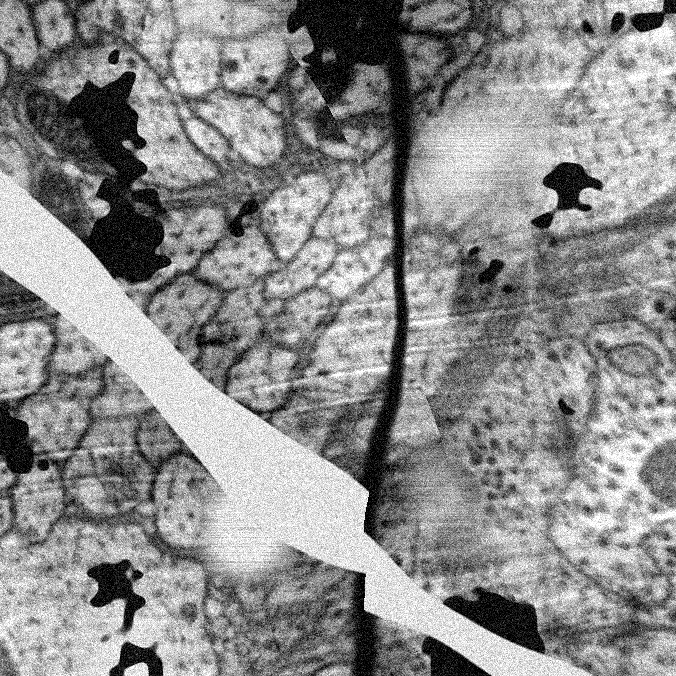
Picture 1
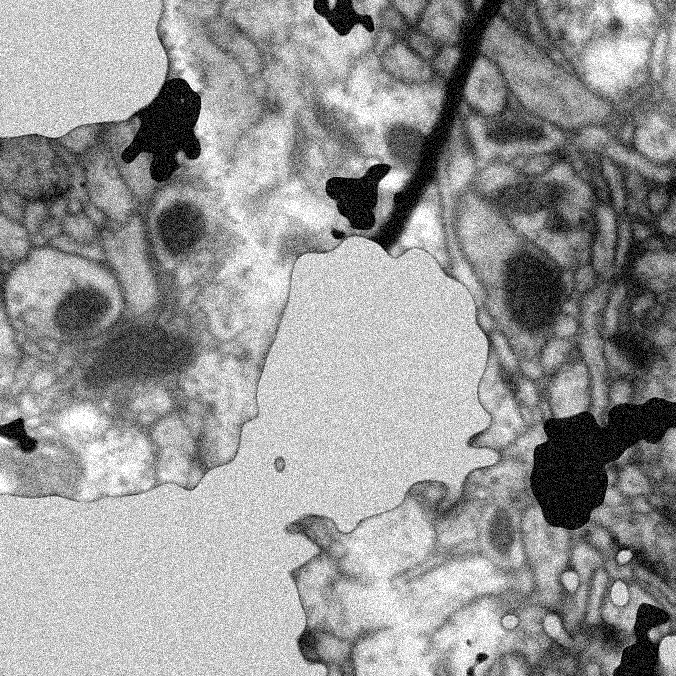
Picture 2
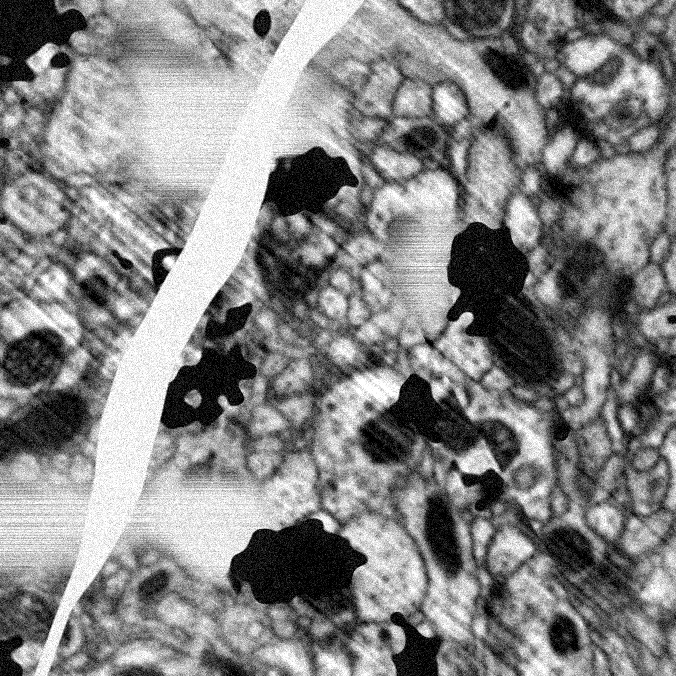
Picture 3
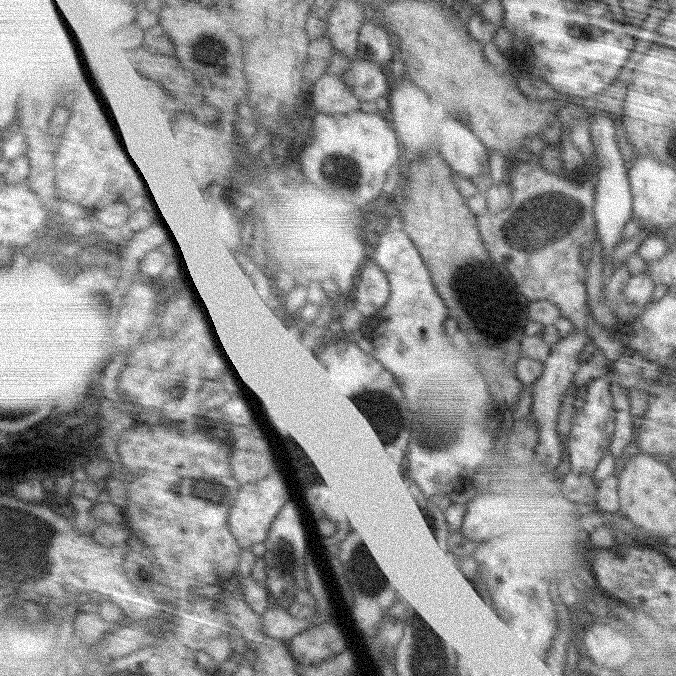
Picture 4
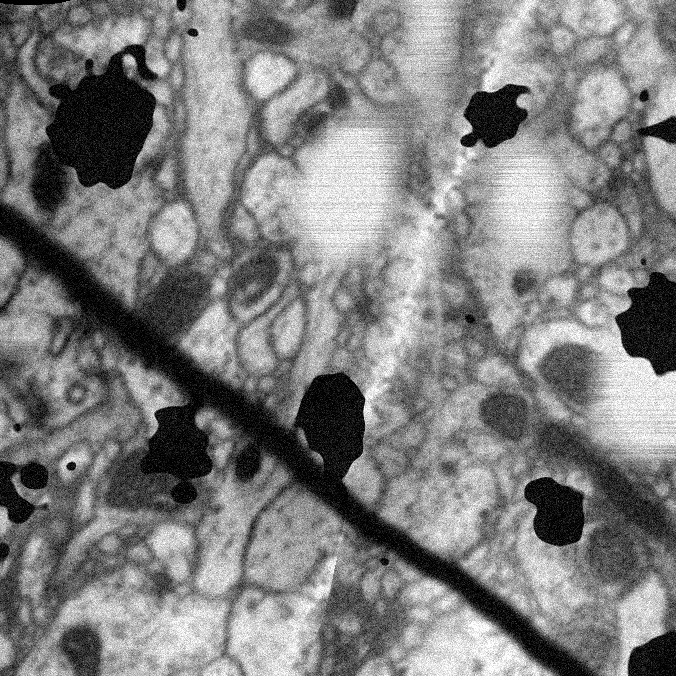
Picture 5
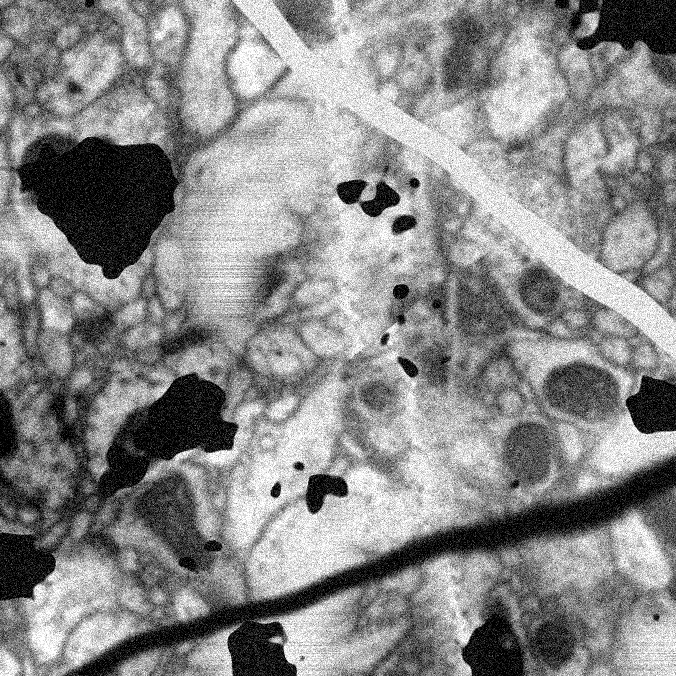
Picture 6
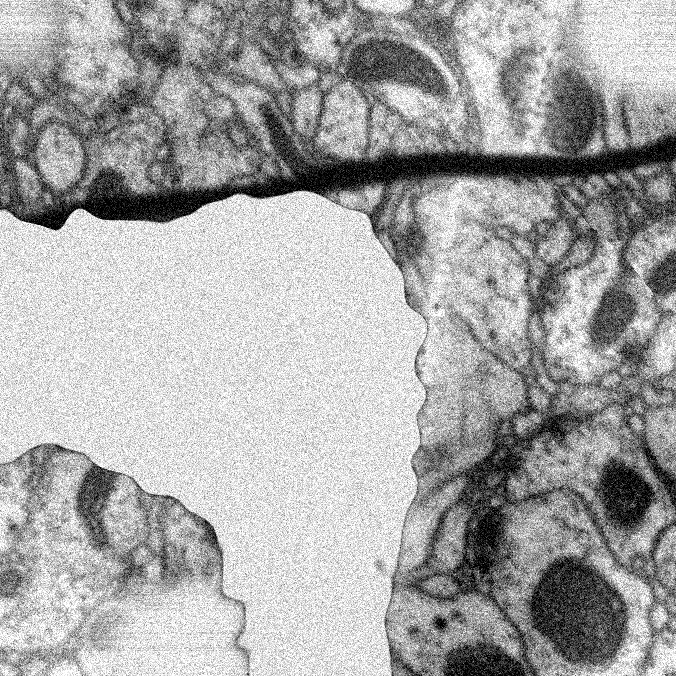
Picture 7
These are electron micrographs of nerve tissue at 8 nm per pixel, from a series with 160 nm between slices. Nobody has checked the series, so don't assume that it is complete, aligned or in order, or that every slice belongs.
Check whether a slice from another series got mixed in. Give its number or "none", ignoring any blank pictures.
1

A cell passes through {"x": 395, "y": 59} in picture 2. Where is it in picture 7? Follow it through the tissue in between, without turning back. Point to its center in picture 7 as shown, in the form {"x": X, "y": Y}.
{"x": 308, "y": 103}

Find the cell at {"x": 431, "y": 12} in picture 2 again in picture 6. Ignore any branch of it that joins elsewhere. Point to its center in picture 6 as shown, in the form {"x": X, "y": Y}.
{"x": 252, "y": 67}

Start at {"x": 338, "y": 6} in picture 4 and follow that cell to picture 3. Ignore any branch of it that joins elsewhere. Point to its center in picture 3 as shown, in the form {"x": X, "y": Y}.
{"x": 414, "y": 101}

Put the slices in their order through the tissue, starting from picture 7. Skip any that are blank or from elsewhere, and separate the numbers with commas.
7, 6, 5, 3, 4, 2

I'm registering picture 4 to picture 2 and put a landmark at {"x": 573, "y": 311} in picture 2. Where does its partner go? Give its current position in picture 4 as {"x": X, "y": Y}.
{"x": 541, "y": 341}

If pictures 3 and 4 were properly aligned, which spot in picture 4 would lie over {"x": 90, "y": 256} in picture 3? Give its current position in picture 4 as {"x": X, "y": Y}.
{"x": 78, "y": 280}

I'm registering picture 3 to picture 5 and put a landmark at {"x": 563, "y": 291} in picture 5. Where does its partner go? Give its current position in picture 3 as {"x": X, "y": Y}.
{"x": 77, "y": 277}

